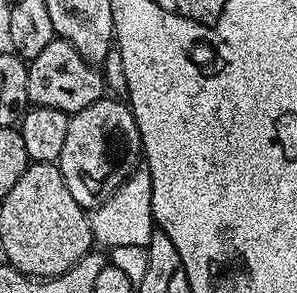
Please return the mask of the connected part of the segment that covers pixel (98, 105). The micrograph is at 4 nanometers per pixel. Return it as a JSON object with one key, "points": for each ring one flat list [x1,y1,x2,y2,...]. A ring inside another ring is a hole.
{"points":[[105,97,86,105,86,109,71,112,66,142,58,166,66,181,66,189,78,205,85,209,101,207,136,170,142,159,140,134,132,108,116,97]]}

